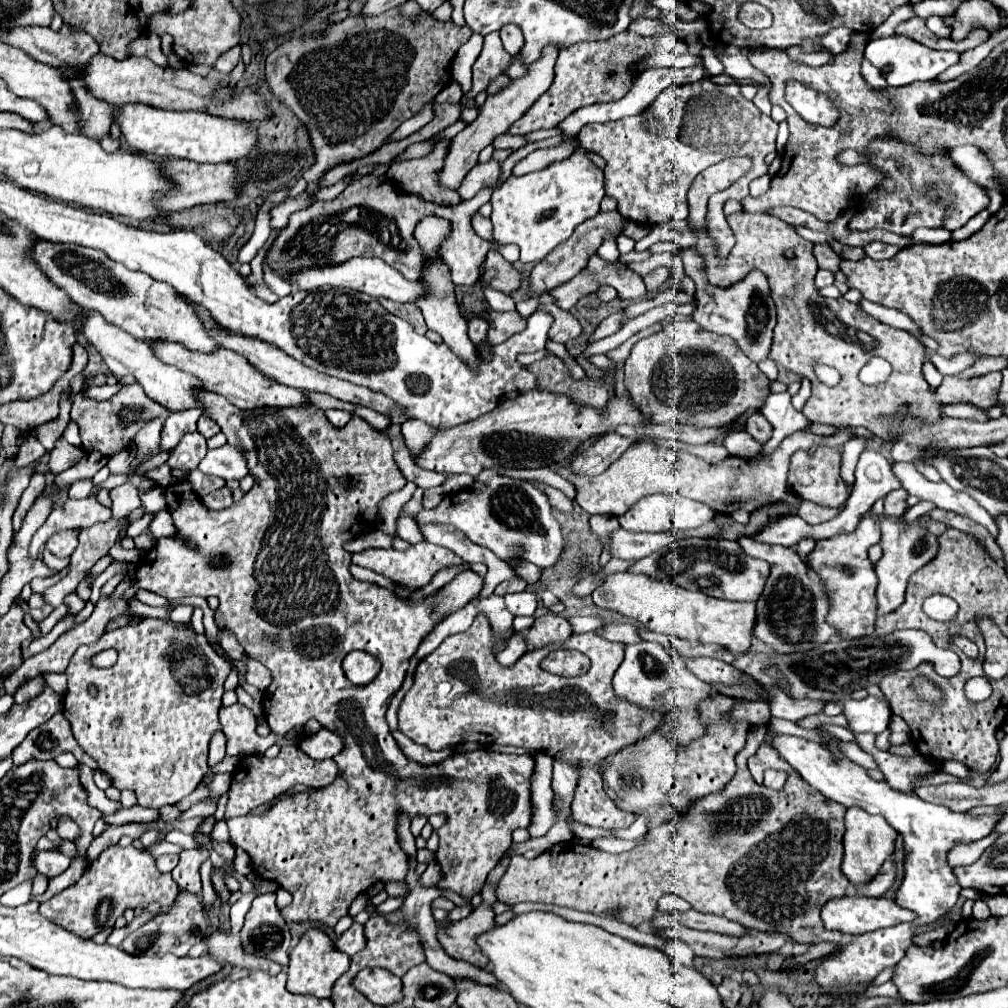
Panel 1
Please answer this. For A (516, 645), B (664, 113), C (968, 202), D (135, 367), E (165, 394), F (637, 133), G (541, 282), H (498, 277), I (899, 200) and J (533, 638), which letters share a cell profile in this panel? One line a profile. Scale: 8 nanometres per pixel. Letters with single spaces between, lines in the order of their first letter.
A
B F
C I
D E
G
H
J

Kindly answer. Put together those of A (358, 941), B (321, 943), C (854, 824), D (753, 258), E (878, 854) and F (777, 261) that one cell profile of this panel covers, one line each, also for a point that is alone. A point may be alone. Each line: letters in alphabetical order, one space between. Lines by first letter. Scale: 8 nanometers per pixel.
A
B
C E
D F

